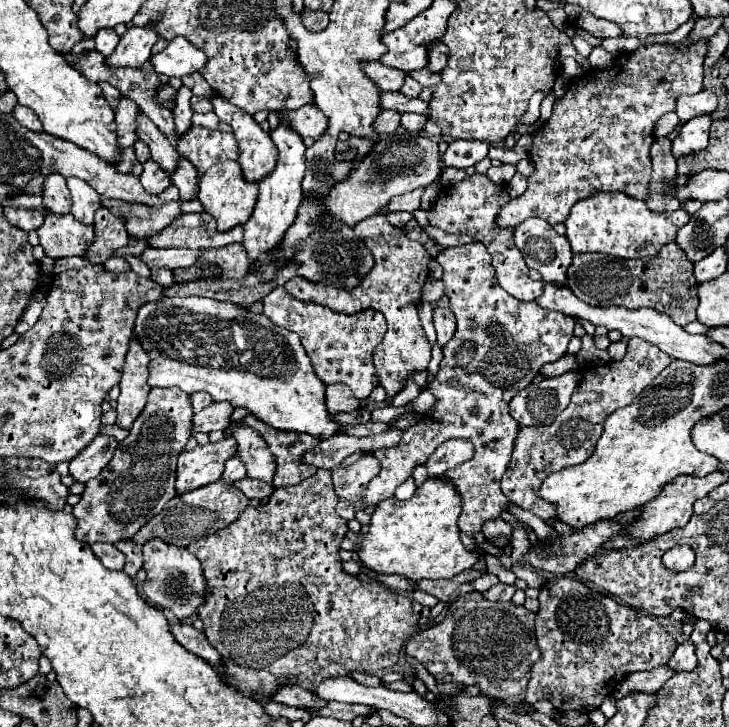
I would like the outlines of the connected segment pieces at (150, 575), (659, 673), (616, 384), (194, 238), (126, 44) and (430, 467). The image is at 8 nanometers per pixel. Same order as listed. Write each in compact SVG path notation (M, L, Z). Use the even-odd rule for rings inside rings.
M151 539L143 547L145 557L145 571L147 571L147 583L145 583L145 597L151 605L157 605L159 609L171 609L181 621L195 615L199 603L203 603L203 573L199 571L199 561L195 555L191 555L183 547L167 545L161 539Z
M657 667L647 673L631 673L619 687L615 687L613 697L623 699L631 693L655 693L667 679L671 679L671 675L675 675L675 671L667 671L667 667Z
M631 339L627 343L627 353L621 361L611 361L603 365L593 365L583 371L583 383L575 389L569 407L559 413L555 423L549 427L521 427L513 457L509 461L509 469L505 471L501 479L501 491L507 495L507 499L523 509L533 511L543 521L555 517L555 507L549 503L543 503L535 491L543 483L545 477L549 477L555 471L561 471L569 465L583 463L593 455L595 443L603 433L603 421L621 407L627 407L673 359L657 349L655 345L643 341L643 339Z
M187 213L179 215L171 225L167 225L161 233L147 239L149 247L169 249L169 247L187 247L187 249L213 249L227 247L227 243L241 243L243 229L235 227L235 231L219 233L215 227L215 219L203 213Z
M131 27L127 33L121 37L117 49L105 57L107 67L141 67L149 55L151 47L155 45L159 37L151 29L139 29Z
M451 439L435 449L435 453L427 461L427 471L431 477L443 475L447 469L459 467L475 455L475 447L467 439Z

